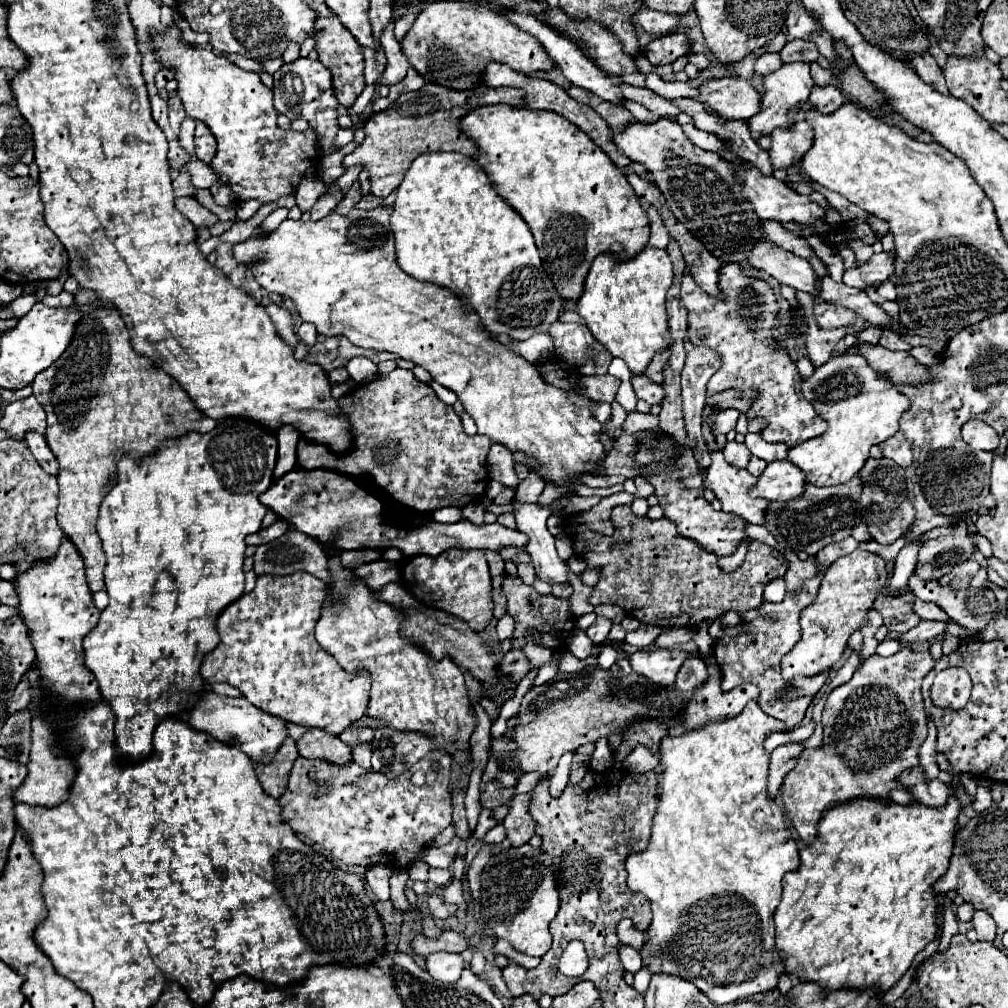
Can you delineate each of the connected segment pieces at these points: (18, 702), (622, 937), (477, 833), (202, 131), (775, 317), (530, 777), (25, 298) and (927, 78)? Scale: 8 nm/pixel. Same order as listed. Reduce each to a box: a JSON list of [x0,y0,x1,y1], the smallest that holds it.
[[7,677,31,715],[616,918,646,950],[473,808,499,840],[195,123,215,163],[679,263,827,447],[515,773,541,793],[2,293,37,318],[911,53,947,95]]

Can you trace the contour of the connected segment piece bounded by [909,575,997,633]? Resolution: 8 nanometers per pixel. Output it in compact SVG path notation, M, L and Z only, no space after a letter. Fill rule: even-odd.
M911 575L909 589L921 601L937 603L955 623L975 633L983 631L997 615L997 599L987 589L967 587L951 591L949 587L941 587L937 581L923 581L917 575Z

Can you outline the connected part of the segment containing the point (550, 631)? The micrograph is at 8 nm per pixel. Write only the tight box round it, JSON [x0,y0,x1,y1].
[503,575,575,651]

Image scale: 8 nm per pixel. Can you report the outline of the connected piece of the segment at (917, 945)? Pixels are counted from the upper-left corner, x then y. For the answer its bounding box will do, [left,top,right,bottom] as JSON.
[775,799,959,999]

